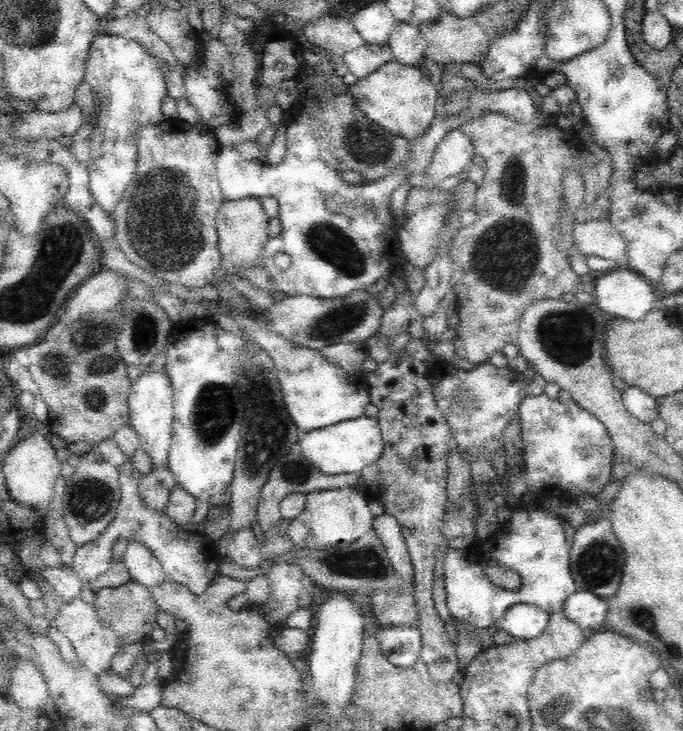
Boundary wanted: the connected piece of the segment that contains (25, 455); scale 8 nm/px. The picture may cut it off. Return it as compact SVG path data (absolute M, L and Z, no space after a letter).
M34 430L29 437L18 439L17 444L7 452L2 470L10 498L14 502L31 506L31 509L37 510L39 514L48 512L53 499L54 483L60 474L61 467L60 460L56 459L56 451L50 445L48 437Z

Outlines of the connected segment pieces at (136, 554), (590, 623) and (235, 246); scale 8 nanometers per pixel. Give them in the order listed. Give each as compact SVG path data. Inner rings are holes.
M129 541L123 562L131 581L146 586L149 590L167 581L158 558L155 558L152 550L138 541Z
M576 591L564 602L566 617L585 632L601 630L608 614L607 602L603 597L590 592Z
M246 196L240 200L224 200L216 216L219 249L221 252L221 270L224 274L234 268L250 268L256 264L256 258L264 250L269 239L268 227L271 220L264 212L258 198Z

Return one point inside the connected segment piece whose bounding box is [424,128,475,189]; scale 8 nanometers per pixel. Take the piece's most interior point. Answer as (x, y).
(454, 154)

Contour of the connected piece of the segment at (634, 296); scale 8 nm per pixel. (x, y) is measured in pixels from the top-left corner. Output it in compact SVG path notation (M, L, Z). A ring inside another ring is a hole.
M616 266L594 280L594 302L610 316L640 320L656 304L654 287L630 268Z

